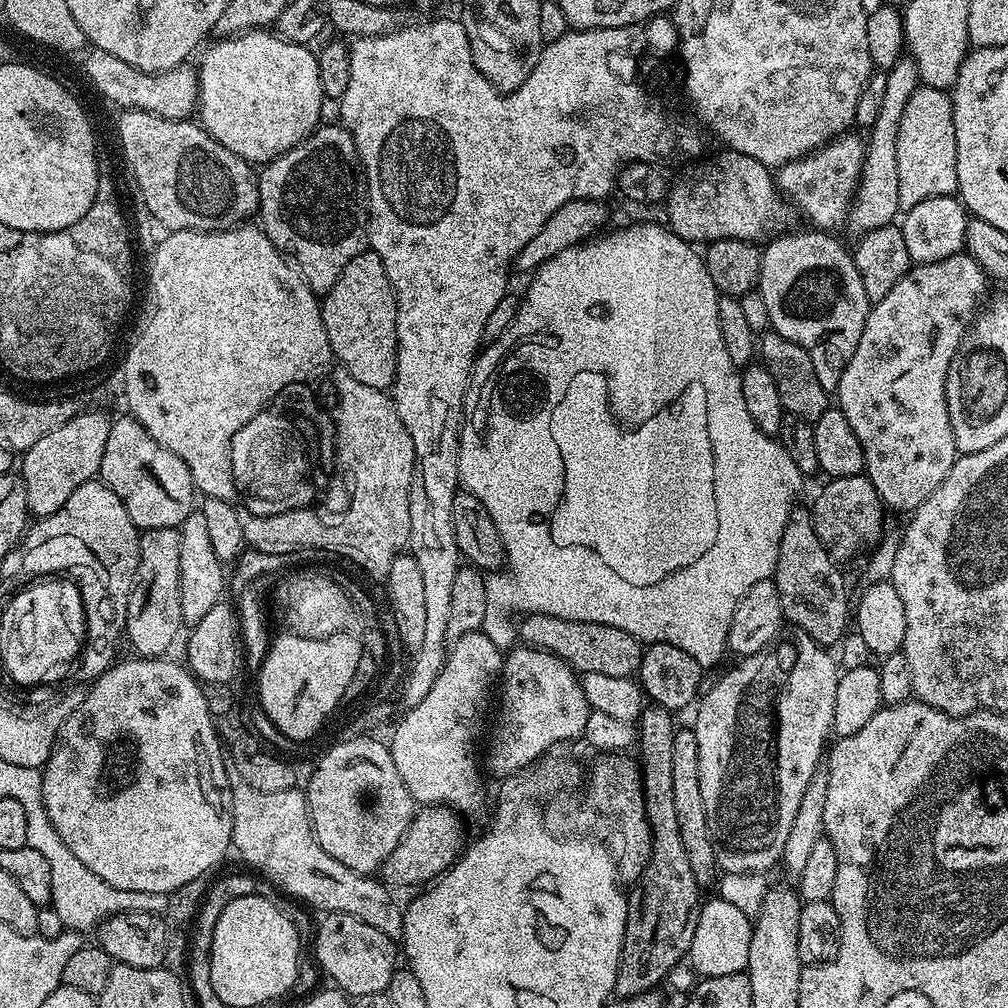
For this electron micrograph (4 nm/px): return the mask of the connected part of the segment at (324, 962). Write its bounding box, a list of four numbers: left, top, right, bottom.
[314,912,398,998]

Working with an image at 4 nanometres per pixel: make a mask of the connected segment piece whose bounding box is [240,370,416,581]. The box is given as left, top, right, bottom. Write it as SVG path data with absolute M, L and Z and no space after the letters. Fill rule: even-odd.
M343 370L337 371L337 373L336 392L340 395L340 401L336 404L336 412L334 411L336 455L334 457L334 471L322 499L309 507L295 508L289 512L274 514L273 516L255 516L254 513L244 510L240 512L240 525L242 526L245 545L251 551L261 552L262 554L297 554L296 552L302 551L303 548L317 548L320 552L337 552L338 555L353 560L362 571L369 572L374 579L383 581L390 570L390 562L394 562L394 558L408 548L408 535L410 534L410 498L408 495L412 485L412 475L416 469L414 442L410 438L410 433L406 431L406 426L402 426L402 418L398 418L398 410L392 405L391 395L387 391L374 386L362 386L362 382L358 382L358 378L354 378L350 373Z

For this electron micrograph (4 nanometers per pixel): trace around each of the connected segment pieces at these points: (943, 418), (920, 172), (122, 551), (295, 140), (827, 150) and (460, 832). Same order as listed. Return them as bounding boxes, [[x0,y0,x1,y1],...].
[[835,250,990,514],[898,85,957,211],[50,479,140,572],[198,30,326,166],[774,134,865,230],[378,806,466,890]]

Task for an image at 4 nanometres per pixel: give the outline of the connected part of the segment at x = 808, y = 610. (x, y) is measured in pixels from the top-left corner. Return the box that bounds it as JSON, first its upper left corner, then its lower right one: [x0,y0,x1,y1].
[774,507,850,646]

